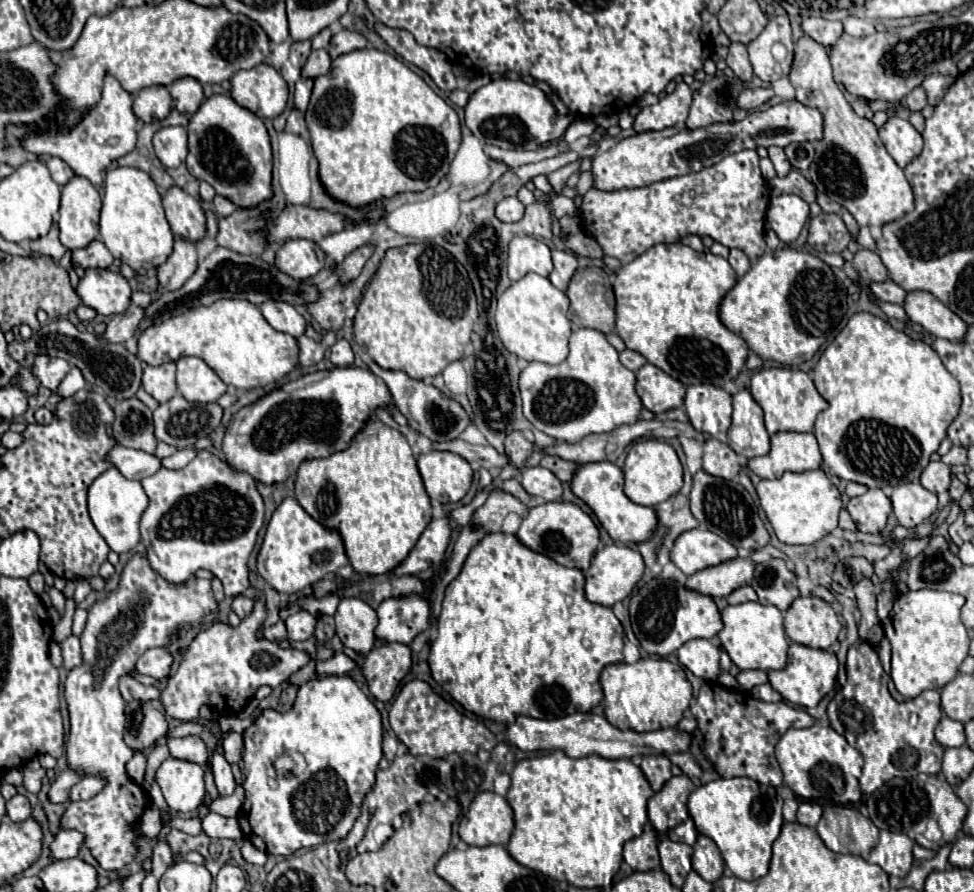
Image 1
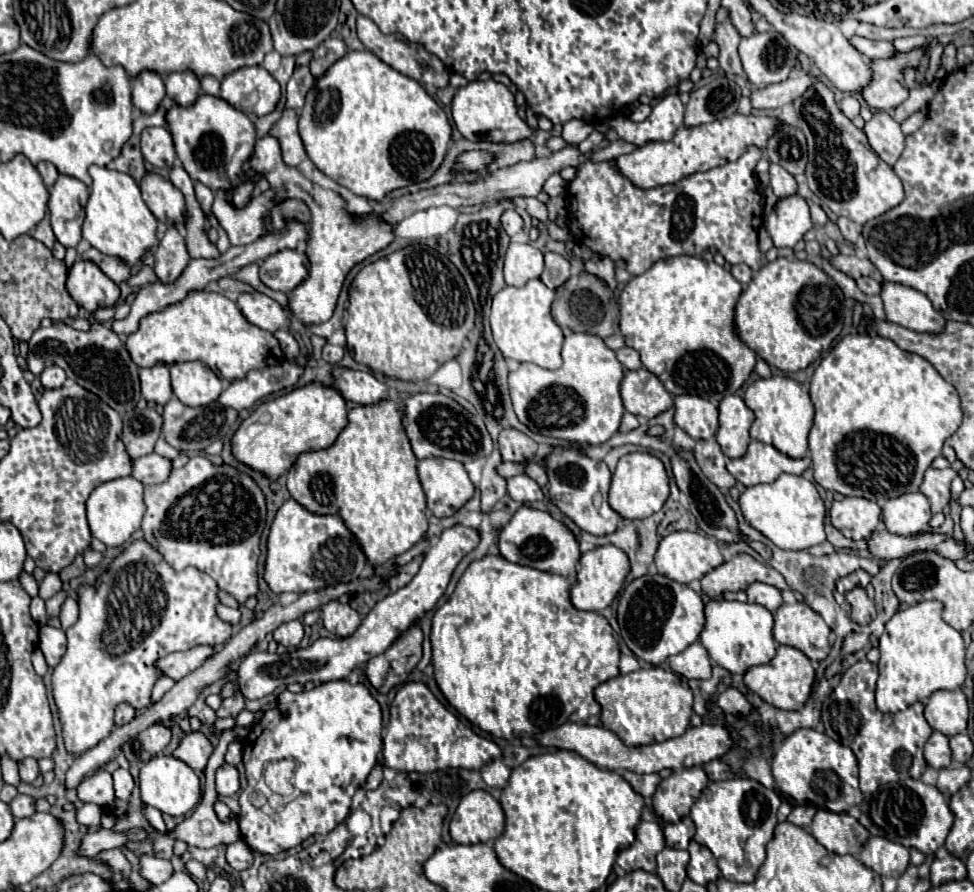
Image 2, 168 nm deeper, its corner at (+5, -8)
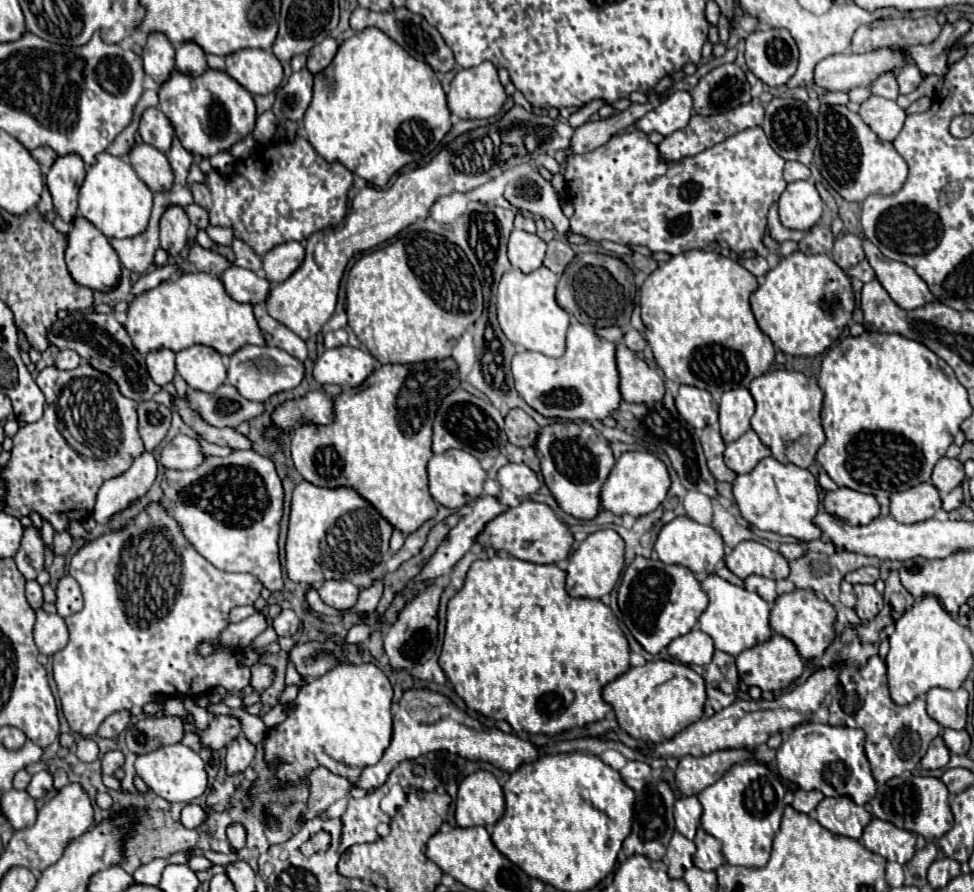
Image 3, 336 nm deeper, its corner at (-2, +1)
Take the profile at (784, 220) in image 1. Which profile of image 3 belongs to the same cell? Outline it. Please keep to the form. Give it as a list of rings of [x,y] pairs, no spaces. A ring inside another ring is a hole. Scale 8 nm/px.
[[[793,181],[779,197],[779,217],[789,229],[805,231],[819,223],[823,201],[813,181]]]

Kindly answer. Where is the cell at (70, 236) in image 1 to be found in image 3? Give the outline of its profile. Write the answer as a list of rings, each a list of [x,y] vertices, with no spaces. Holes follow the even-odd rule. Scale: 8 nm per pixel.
[[[69,153],[55,159],[51,171],[47,173],[47,187],[53,197],[55,211],[71,223],[77,215],[77,195],[85,179],[85,163],[79,155]]]

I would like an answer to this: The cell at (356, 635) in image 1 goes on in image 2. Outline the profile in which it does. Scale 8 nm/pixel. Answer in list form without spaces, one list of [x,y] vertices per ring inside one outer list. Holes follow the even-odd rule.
[[[336,600],[322,606],[322,620],[326,630],[340,638],[352,636],[362,624],[362,618],[354,608],[350,608],[348,604],[340,604]]]

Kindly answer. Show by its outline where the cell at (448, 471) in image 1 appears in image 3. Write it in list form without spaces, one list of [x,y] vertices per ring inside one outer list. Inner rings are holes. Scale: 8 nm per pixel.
[[[457,449],[433,455],[429,465],[427,465],[427,473],[429,473],[431,497],[439,505],[445,505],[449,509],[459,509],[459,507],[475,501],[483,493],[483,483],[487,479],[487,473],[479,465],[479,461],[473,455],[469,455],[465,451],[457,451]]]

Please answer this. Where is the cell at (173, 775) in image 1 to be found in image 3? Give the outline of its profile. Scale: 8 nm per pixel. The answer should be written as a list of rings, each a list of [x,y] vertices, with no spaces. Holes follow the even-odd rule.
[[[183,743],[159,747],[157,751],[139,755],[137,761],[135,761],[137,775],[147,783],[149,789],[153,789],[157,795],[167,799],[169,803],[173,803],[173,801],[191,803],[193,799],[197,799],[207,789],[207,771],[205,771],[205,767],[207,767],[205,761],[195,751],[185,747]]]

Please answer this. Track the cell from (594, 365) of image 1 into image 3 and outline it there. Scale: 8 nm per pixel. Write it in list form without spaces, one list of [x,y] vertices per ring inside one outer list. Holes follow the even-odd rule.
[[[573,323],[567,329],[567,349],[559,359],[521,351],[513,357],[513,379],[519,395],[541,415],[567,421],[601,421],[621,403],[615,343],[595,335],[593,329]]]

